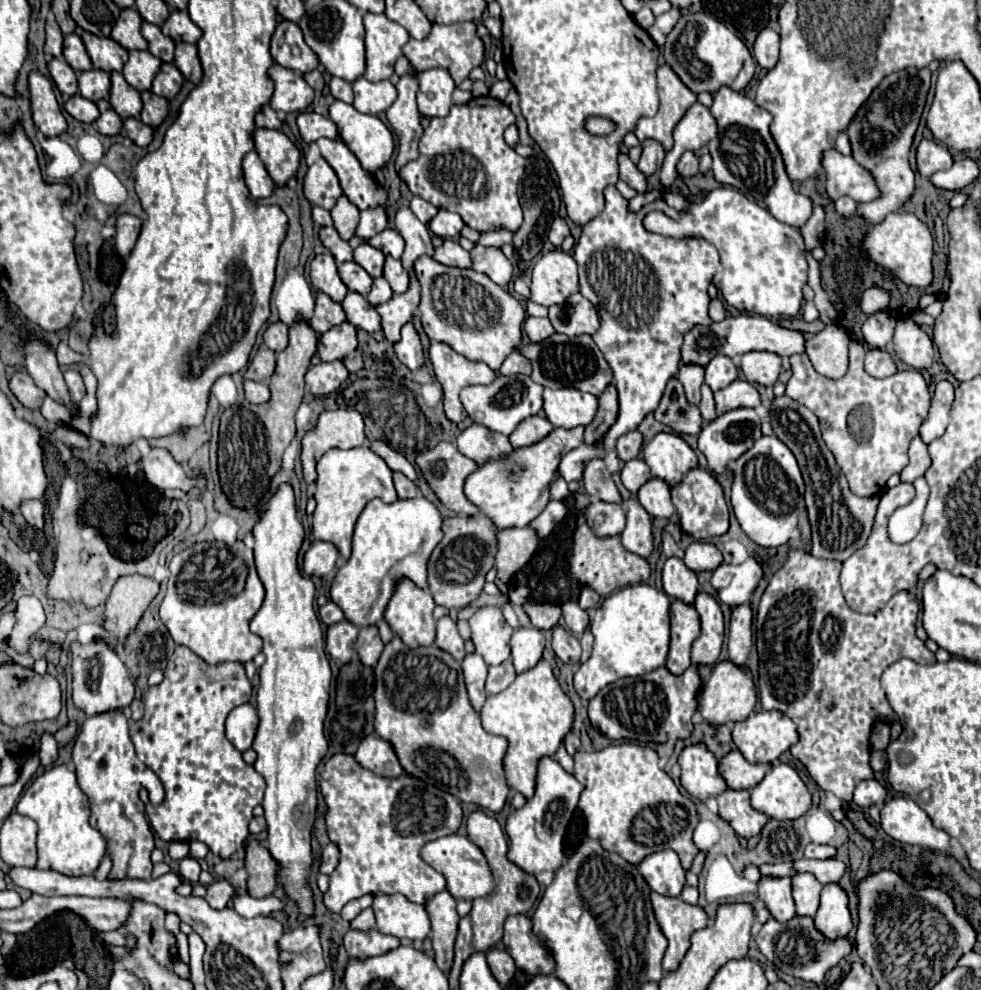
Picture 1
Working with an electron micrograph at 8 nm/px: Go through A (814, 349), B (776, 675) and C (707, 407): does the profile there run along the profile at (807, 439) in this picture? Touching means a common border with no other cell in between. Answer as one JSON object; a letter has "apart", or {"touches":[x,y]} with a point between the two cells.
{"A":"apart","B":{"touches":[824,558]},"C":"apart"}

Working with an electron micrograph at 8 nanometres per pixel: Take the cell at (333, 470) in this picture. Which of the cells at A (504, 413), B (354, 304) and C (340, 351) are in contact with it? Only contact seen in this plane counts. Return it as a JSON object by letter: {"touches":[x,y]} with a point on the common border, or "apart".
{"A":"apart","B":"apart","C":"apart"}

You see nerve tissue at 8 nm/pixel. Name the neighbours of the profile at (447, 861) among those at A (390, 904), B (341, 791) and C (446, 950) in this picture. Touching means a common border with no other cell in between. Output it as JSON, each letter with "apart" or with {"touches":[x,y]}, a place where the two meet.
{"A":"apart","B":{"touches":[429,864]},"C":{"touches":[451,894]}}

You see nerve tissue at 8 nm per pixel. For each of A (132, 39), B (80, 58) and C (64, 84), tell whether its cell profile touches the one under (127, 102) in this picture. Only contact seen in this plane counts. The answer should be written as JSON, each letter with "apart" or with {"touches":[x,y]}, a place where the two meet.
{"A":"apart","B":"apart","C":"apart"}

